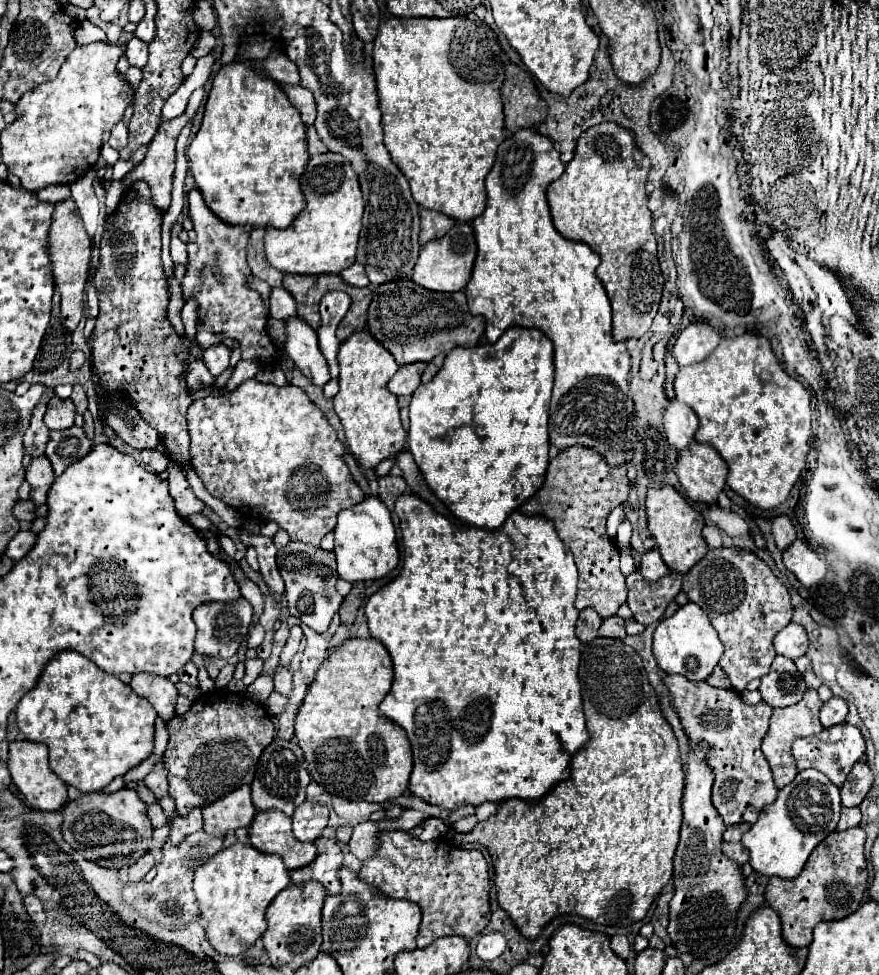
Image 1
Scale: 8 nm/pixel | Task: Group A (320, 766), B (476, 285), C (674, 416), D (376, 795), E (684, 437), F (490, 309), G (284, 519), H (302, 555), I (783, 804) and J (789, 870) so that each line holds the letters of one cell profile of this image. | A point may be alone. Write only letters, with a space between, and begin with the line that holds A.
A D
B F
C E
G
H
I J

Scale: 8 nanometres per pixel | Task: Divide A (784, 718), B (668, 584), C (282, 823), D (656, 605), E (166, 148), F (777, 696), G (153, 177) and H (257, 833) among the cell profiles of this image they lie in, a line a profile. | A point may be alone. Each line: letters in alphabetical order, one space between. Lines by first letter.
A
B D
C H
E G
F

